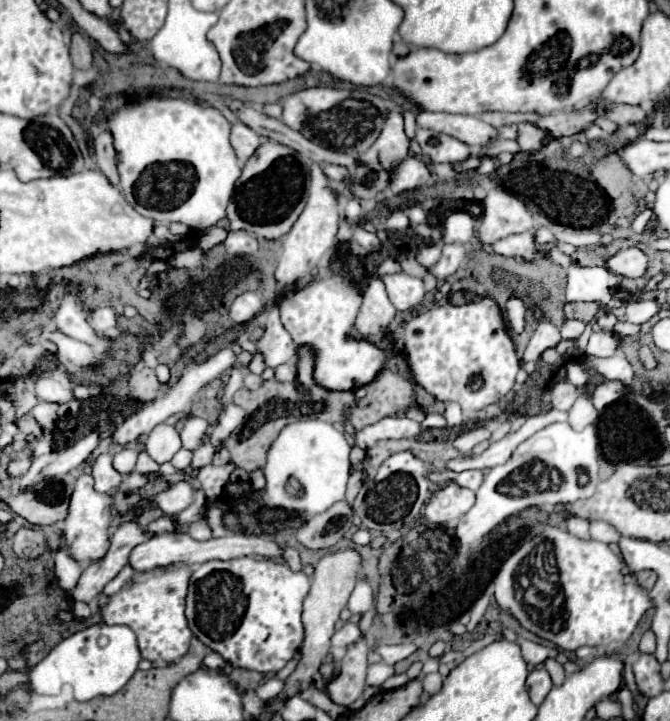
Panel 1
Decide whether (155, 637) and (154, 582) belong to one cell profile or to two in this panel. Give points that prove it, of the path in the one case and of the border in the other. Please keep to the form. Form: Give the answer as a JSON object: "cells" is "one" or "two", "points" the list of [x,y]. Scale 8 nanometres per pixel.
{"cells":"one","points":[[156,637],[168,626]]}

